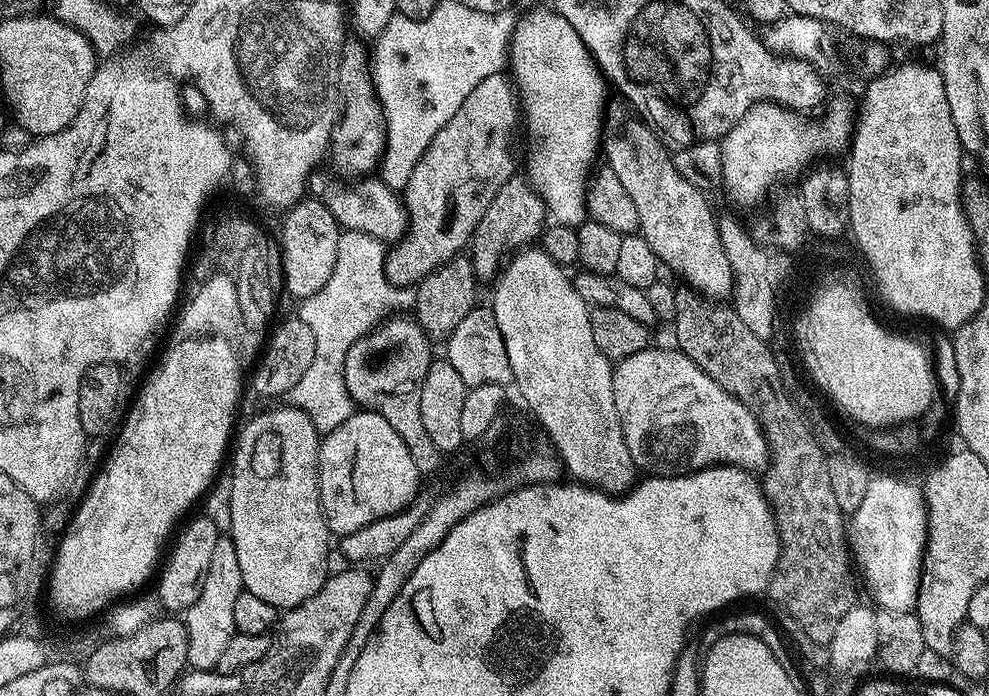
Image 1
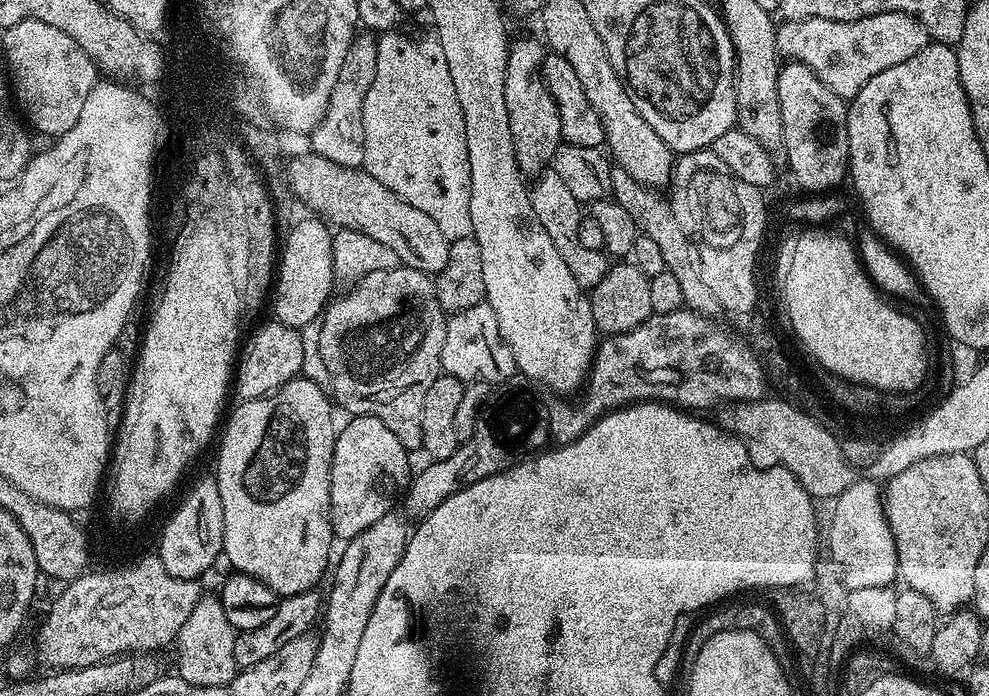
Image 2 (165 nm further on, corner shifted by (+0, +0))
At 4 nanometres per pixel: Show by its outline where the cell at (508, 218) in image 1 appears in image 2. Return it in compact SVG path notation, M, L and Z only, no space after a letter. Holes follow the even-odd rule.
M524 36L521 40L513 39L508 45L508 61L506 62L506 74L504 75L504 93L506 94L506 110L508 111L508 122L516 162L520 167L521 173L539 174L549 167L552 163L552 156L562 143L560 135L561 122L558 114L558 106L554 98L549 94L543 79L538 75L540 64L546 55L546 48L539 39L531 40Z

